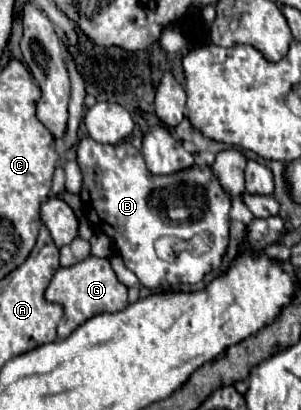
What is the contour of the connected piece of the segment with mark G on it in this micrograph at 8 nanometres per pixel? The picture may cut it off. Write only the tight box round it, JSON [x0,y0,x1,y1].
[45,255,129,337]

